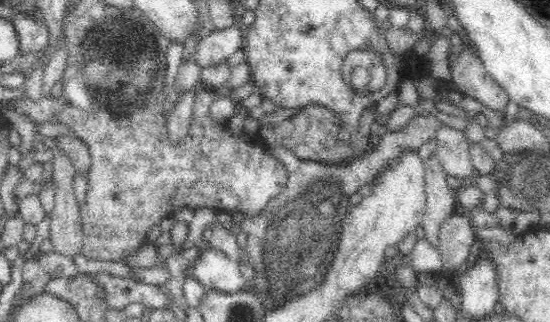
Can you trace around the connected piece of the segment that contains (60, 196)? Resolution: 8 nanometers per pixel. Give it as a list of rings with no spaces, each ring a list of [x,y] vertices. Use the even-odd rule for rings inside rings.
[[[55,146],[51,150],[54,151],[52,177],[55,179],[55,203],[50,214],[51,229],[49,233],[51,234],[51,242],[56,252],[66,256],[78,256],[82,252],[84,229],[81,214],[79,213],[79,202],[72,188],[75,168],[72,161],[62,151],[55,149]]]

